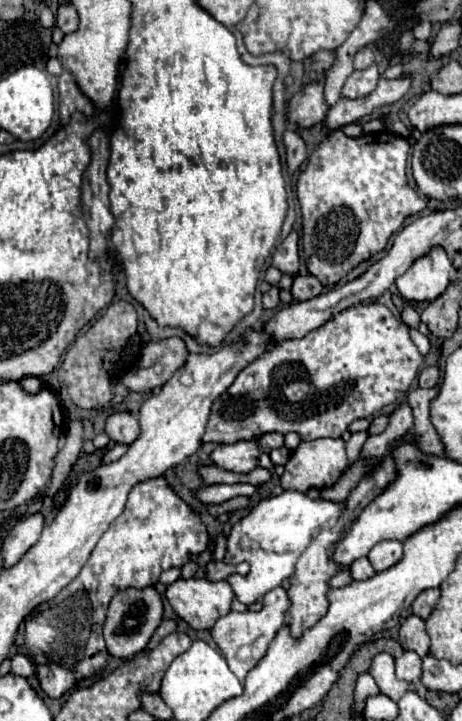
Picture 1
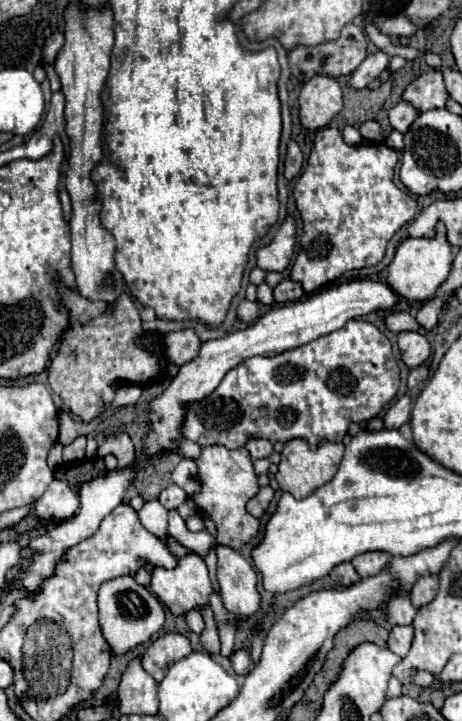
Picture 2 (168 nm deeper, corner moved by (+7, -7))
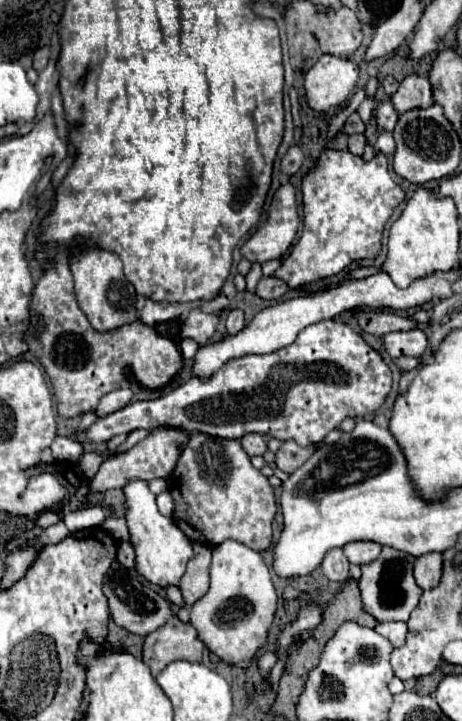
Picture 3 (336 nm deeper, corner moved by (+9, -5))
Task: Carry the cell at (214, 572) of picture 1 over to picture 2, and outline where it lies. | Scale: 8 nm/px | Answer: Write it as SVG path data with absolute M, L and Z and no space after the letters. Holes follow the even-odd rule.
M218 545L218 571L216 579L220 585L220 597L228 611L238 619L250 617L260 607L260 595L256 591L256 571L252 565L234 549Z

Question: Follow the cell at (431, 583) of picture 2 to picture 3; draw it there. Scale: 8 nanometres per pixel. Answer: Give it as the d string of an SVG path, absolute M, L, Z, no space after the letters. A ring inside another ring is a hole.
M426 553L414 563L414 579L418 587L432 589L442 577L442 553Z

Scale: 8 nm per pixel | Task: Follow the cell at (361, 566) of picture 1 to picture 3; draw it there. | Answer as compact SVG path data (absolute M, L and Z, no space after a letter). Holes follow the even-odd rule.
M330 549L330 553L326 553L324 561L322 561L322 571L324 575L330 579L330 581L346 581L348 577L348 561L346 561L346 555L342 553L342 549Z

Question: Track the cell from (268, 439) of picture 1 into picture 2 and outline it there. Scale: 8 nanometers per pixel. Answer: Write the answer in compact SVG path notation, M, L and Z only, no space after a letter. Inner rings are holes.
M250 439L246 443L246 449L250 451L252 459L262 459L262 457L268 457L272 453L272 443L266 439Z

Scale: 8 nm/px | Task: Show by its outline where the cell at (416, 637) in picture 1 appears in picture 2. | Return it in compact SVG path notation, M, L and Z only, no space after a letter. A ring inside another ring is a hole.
M408 625L408 627L392 627L390 631L390 639L388 639L388 649L400 657L404 657L410 647L412 647L412 639L414 639L414 629Z

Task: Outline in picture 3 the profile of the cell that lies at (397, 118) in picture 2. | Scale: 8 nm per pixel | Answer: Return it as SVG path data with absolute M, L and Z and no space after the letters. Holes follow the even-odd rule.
M382 101L376 107L376 123L378 123L378 129L392 131L394 125L396 125L396 121L398 121L398 113L394 111L392 103L390 101Z

